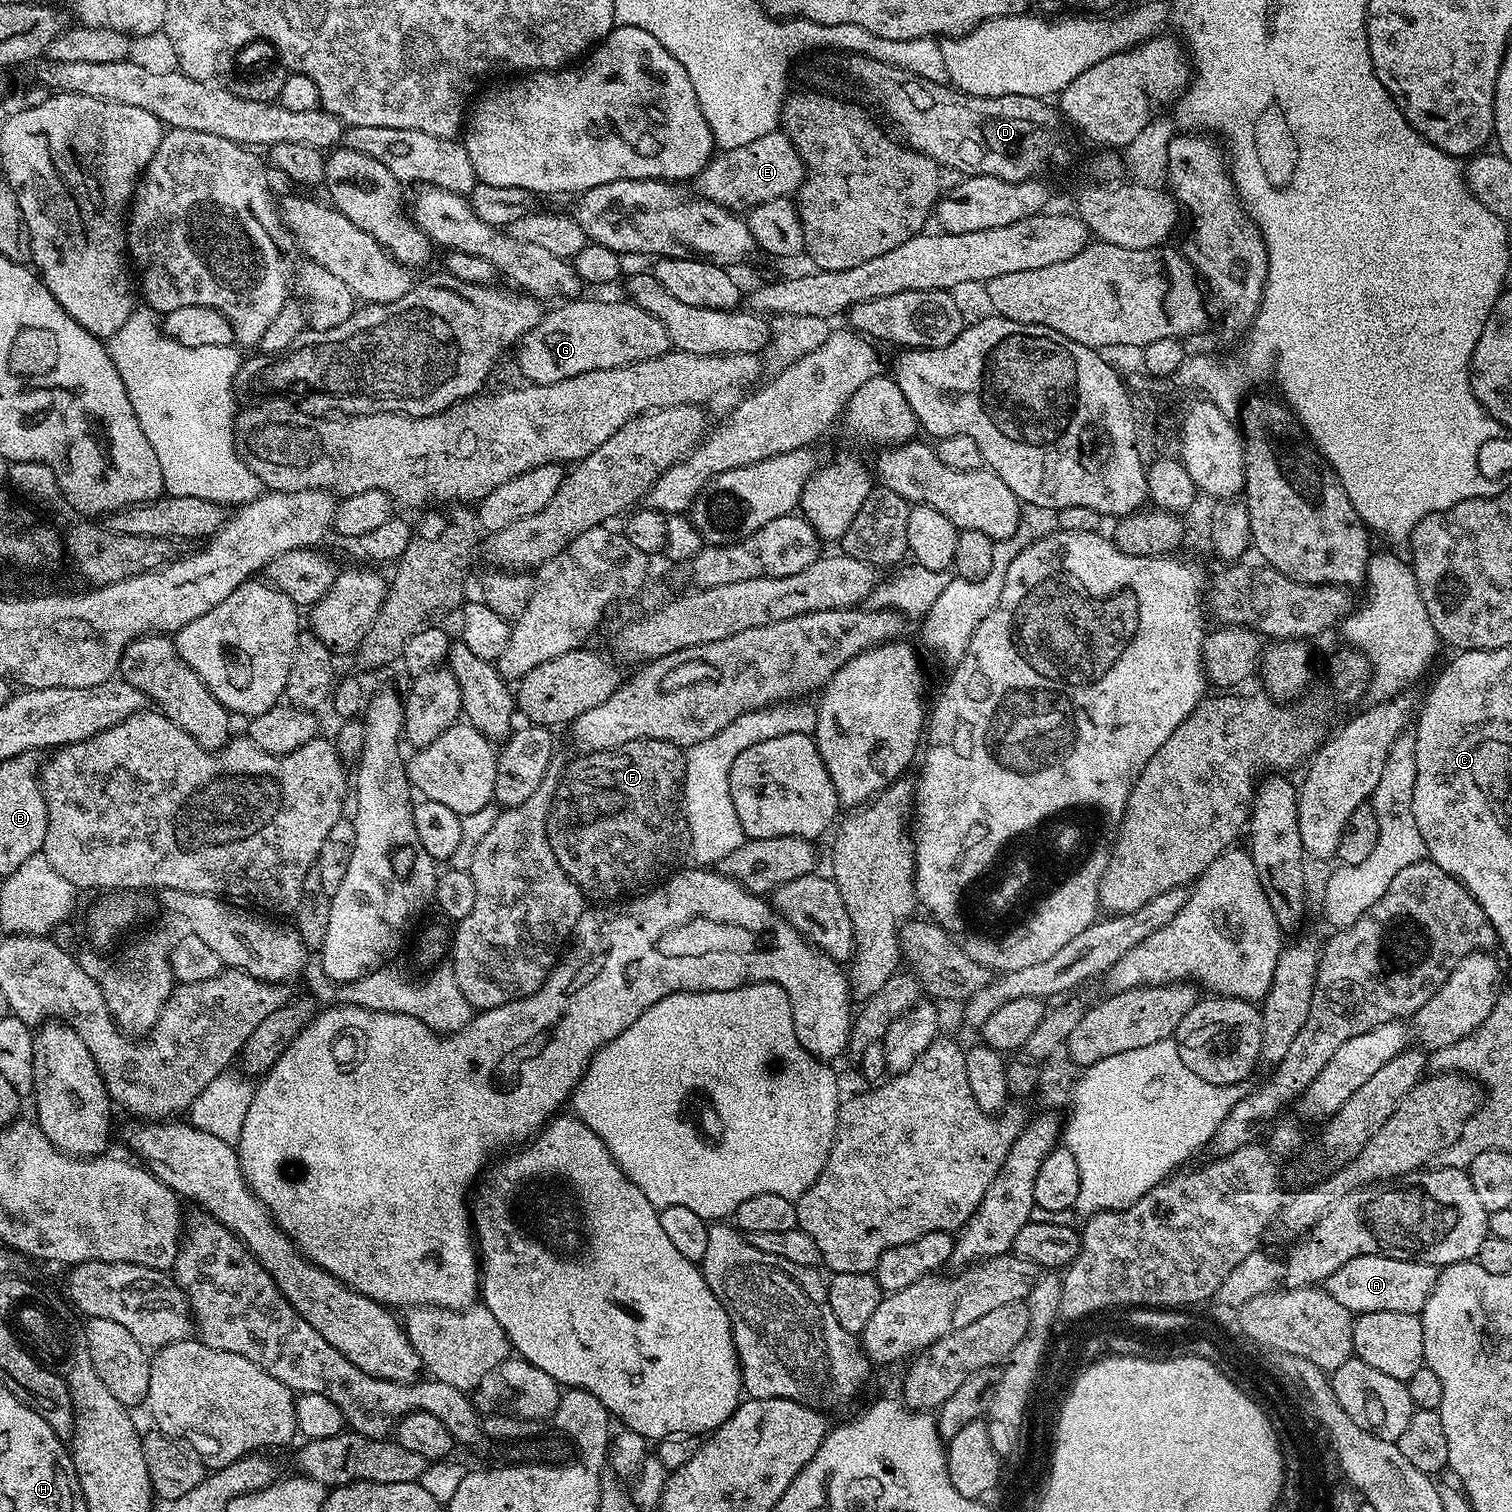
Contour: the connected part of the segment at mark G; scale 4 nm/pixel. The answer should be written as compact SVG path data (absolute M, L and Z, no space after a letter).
M577 298L561 303L553 310L545 311L542 322L534 326L515 345L516 364L525 377L525 381L533 384L549 384L562 382L562 378L574 378L578 374L586 374L590 370L610 370L621 368L627 364L637 364L643 360L653 360L669 351L670 341L666 334L666 326L654 314L639 308L627 299L621 300L584 300Z

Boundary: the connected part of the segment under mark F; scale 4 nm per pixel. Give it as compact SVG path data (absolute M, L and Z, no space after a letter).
M635 740L605 752L590 752L581 755L579 757L581 760L574 761L569 766L568 773L563 773L560 785L556 788L556 797L552 799L552 808L548 812L548 841L554 850L554 856L558 858L558 862L562 866L562 870L566 870L568 877L581 888L589 901L612 902L617 898L624 898L629 894L651 889L665 878L673 875L685 863L685 861L683 862L684 856L686 860L690 852L688 822L682 815L685 755L685 749L679 748L674 742L666 740Z

